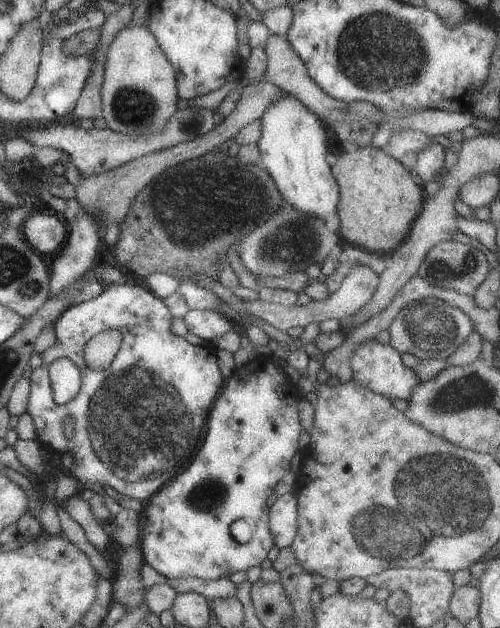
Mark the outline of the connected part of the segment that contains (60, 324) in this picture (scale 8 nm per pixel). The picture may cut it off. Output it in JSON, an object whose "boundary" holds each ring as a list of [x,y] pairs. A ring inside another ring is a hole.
{"boundary":[[[123,281],[106,285],[99,296],[70,306],[55,321],[55,343],[40,354],[42,364],[32,371],[26,412],[35,424],[35,439],[43,446],[44,451],[52,451],[56,455],[71,454],[73,468],[65,472],[73,476],[80,487],[89,482],[107,484],[119,495],[135,498],[146,504],[164,484],[174,479],[173,476],[181,474],[187,468],[187,464],[199,450],[209,406],[219,396],[225,380],[219,372],[217,350],[209,345],[195,346],[175,335],[171,331],[171,322],[172,314],[164,299],[139,284],[127,284]],[[109,328],[121,332],[121,348],[107,368],[91,370],[83,358],[85,345],[93,336]],[[61,358],[71,360],[81,373],[77,396],[65,404],[55,402],[48,376],[49,364]],[[65,418],[71,418],[75,422],[75,436],[70,439],[65,436],[63,428]]]}

